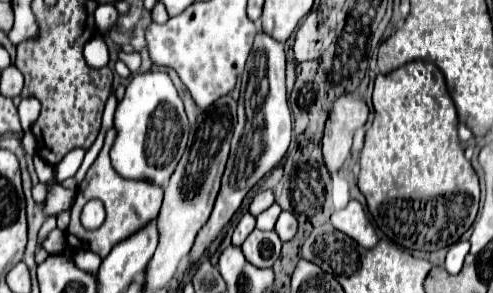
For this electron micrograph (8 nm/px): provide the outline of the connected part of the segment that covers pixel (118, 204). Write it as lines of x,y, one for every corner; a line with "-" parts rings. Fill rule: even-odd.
115,128
107,130
107,138
105,138
105,144
97,156
97,160
93,162
93,166
87,170
85,174
85,180
79,184
77,188
77,196
75,196
75,204
71,208
71,222
69,222
69,228
65,232
65,238
67,238
67,246
71,250
79,250
79,248
85,248
85,250
91,250
95,254
99,254
101,258
105,258
111,248
115,244
119,244
123,238
129,238
133,236
135,232
139,232
143,226
147,226
147,222
153,222
159,214
159,208
161,208
161,202
163,202
163,188
157,188
155,184
151,182
143,182
143,180
125,180
121,178
113,166
111,166
111,160
109,160
109,150
111,150
111,144
115,140
-
91,198
97,198
105,204
105,210
107,210
107,218
103,222
101,228
97,230
85,230
79,222
79,214
85,206
85,202
89,202

